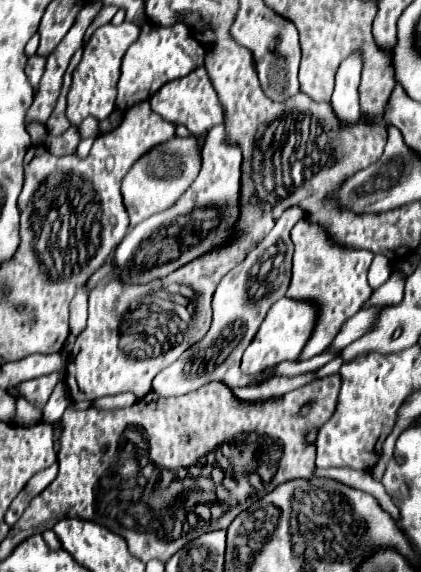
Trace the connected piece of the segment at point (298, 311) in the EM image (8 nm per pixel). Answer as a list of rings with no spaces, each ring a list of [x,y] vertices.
[[[280,298],[278,302],[272,304],[268,310],[260,330],[256,332],[254,340],[246,348],[240,368],[245,374],[256,374],[262,372],[270,366],[276,366],[284,360],[296,360],[298,352],[302,352],[308,336],[311,336],[316,322],[317,308],[310,302],[299,300],[286,300]]]

